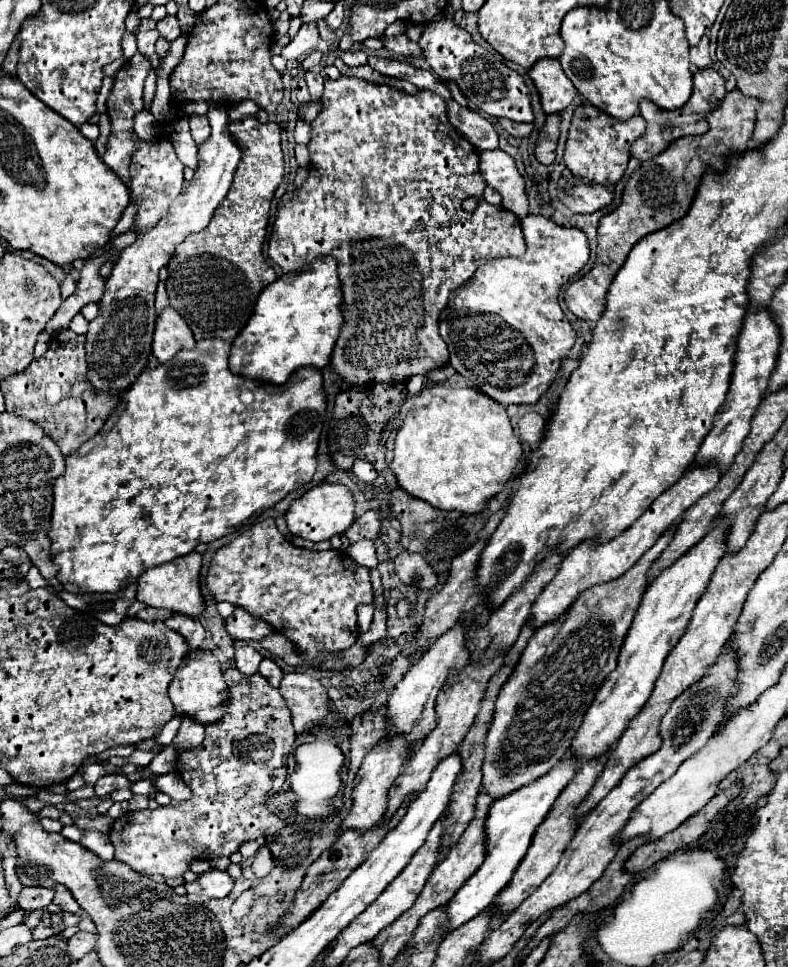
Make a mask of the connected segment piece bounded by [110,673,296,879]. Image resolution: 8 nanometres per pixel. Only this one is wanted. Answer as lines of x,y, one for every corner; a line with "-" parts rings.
260,673
238,677
234,681
238,683
228,687
230,701
226,701
226,713
222,721
218,721
218,725
206,727
206,737
200,747
188,749
178,757
176,771
192,789
192,797
180,803
172,801
170,805
152,811
128,811
114,821
110,831
110,841
116,849
114,859
126,863
136,873
162,875
164,879
182,877
196,859
210,861
212,857
230,857
240,849
242,843
256,841
258,837
268,837
284,829
286,823
268,809
268,801
280,791
288,777
286,759
292,753
296,741
290,709
286,709
286,701
280,691
268,685
266,677

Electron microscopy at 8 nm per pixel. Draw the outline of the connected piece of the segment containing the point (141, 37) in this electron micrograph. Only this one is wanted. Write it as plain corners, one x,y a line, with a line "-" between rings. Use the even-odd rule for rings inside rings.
142,19
136,31
136,41
138,41
138,53
142,53
144,57
150,59
152,67
158,65
158,55
156,55
156,41
158,41
158,31
156,31
156,21
152,19

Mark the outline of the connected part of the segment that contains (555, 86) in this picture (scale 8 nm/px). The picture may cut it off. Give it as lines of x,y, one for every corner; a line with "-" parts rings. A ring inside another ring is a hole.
552,57
540,59
528,71
528,75
540,93
542,109
546,113
562,113
572,103
576,89
570,83
570,79
564,75
558,59

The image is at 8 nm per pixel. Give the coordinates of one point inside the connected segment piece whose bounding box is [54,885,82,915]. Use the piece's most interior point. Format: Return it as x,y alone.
64,899

